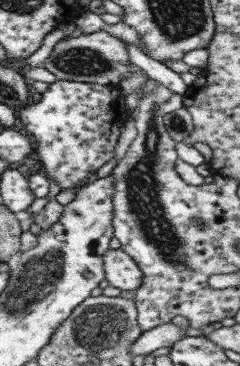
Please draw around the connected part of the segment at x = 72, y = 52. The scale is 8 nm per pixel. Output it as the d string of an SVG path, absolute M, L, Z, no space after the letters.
M106 31L77 33L74 37L62 39L45 60L44 66L62 80L103 85L118 85L124 74L129 76L134 72L134 64L130 62L130 52L124 41Z

